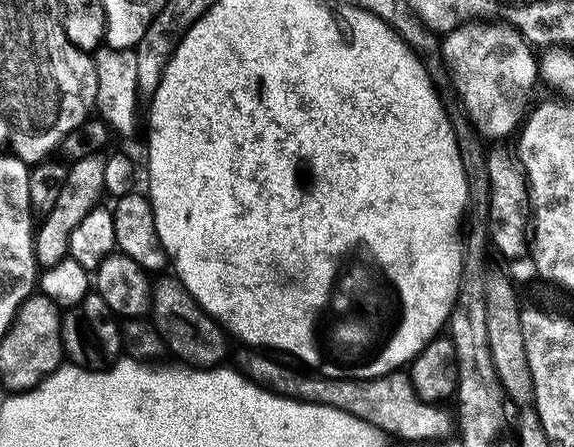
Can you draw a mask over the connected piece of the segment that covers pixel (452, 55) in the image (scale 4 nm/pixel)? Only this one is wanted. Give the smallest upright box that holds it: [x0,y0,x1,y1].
[440,23,539,138]

